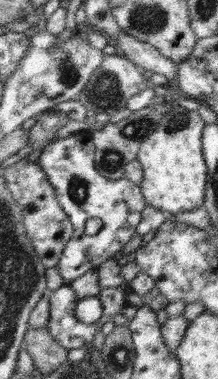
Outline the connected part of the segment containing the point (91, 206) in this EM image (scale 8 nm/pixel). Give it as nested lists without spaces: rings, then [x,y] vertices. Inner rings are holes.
[[[81,131],[65,139],[51,141],[43,148],[38,160],[45,174],[49,173],[47,180],[54,186],[57,200],[69,215],[74,229],[56,266],[65,284],[83,276],[87,271],[98,270],[107,259],[121,251],[125,243],[129,243],[136,234],[142,211],[147,205],[140,187],[126,177],[103,177],[95,168],[95,153],[91,133]],[[91,217],[98,217],[102,221],[102,227],[95,235],[85,234],[85,223]]]

